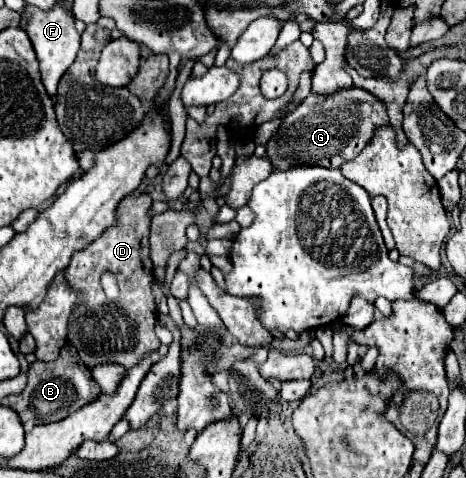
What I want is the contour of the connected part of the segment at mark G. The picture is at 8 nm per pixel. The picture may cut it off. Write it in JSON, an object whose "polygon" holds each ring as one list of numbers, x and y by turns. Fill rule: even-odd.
{"polygon":[[352,87,334,95,308,95,296,109,292,109,280,123,280,129,270,137,270,141,266,143,266,157,270,159,270,163,274,165,274,169,278,171,286,171,292,167,312,167,312,165,320,165,320,167,328,167,328,169,338,169,344,161,354,159,364,145,368,143,368,139,374,133,374,127,388,123,388,115,386,115,386,107,368,91]]}

